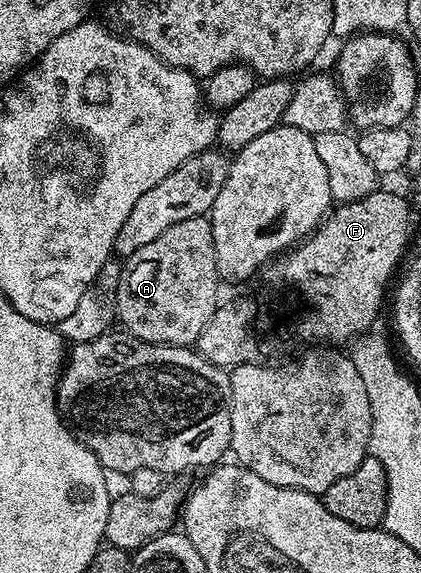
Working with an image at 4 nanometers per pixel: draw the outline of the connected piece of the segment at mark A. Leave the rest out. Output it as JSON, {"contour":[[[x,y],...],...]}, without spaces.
{"contour":[[[207,217],[170,224],[162,236],[123,259],[116,295],[116,314],[133,338],[156,346],[191,347],[214,316],[222,279],[214,260],[214,232]]]}

